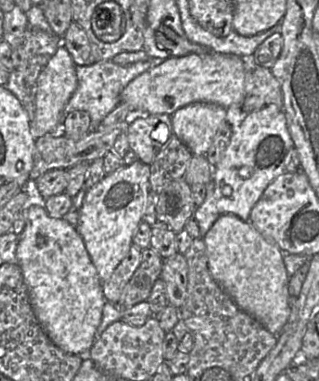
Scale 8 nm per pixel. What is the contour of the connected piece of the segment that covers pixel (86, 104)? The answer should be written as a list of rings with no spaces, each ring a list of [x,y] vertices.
[[[162,59],[137,61],[129,65],[119,65],[112,61],[98,61],[92,65],[76,65],[77,87],[64,109],[64,120],[73,110],[86,111],[90,116],[90,131],[95,131],[101,126],[102,120],[113,111],[120,101],[122,90],[134,78],[147,71],[154,65],[160,64]]]

